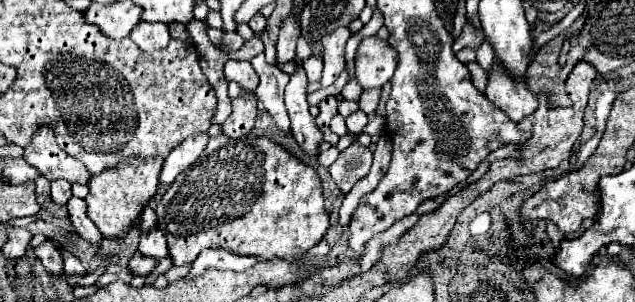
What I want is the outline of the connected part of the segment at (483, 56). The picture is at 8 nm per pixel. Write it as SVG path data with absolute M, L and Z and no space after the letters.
M483 42L483 46L479 46L479 50L477 50L477 64L489 74L491 72L491 66L493 66L493 48L487 44L487 42Z

